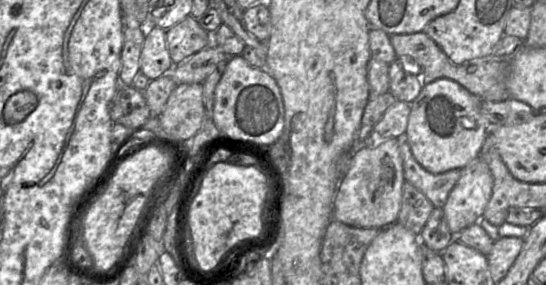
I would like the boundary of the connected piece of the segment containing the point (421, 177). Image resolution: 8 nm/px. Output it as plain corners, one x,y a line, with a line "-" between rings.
400,139
399,147
405,181
422,192
434,208
443,208
450,192
460,178
461,170
453,169
439,174
430,173
415,160
404,139

